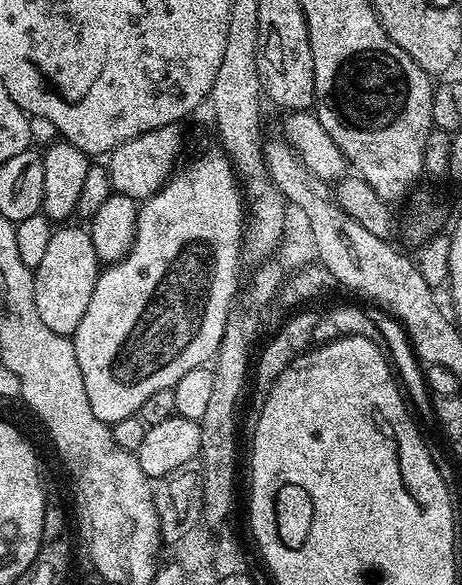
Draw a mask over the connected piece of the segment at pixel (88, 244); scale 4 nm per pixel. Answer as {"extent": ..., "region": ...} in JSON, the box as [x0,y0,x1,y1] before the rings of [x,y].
{"extent":[33,227,101,337],"region":[[[59,227],[54,230],[52,237],[49,239],[49,248],[45,250],[45,255],[41,258],[39,266],[33,270],[35,275],[35,302],[37,303],[37,315],[41,315],[45,327],[50,327],[52,331],[57,331],[57,335],[62,337],[71,337],[77,331],[77,323],[81,323],[81,318],[85,316],[85,310],[89,308],[89,299],[93,299],[93,287],[97,283],[101,272],[101,262],[97,251],[93,251],[93,239],[90,232],[86,228],[83,229],[63,229],[67,227]]]}

